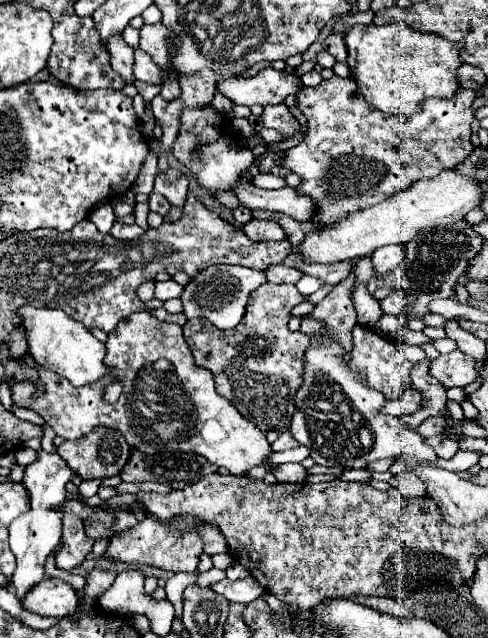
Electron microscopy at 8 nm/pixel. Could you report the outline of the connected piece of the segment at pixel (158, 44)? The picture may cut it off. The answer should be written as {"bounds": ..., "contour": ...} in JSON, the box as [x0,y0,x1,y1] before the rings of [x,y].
{"bounds":[139,22,171,70],"contour":[[[157,22],[157,24],[153,24],[153,26],[143,26],[141,28],[141,40],[139,40],[139,48],[143,50],[143,52],[147,52],[151,58],[153,58],[153,62],[157,64],[157,66],[161,66],[163,70],[167,68],[167,66],[171,66],[171,60],[169,60],[169,54],[167,54],[167,46],[165,46],[165,40],[167,38],[171,38],[171,34],[169,34],[169,30],[167,28],[163,28],[163,24],[161,22]]]}

